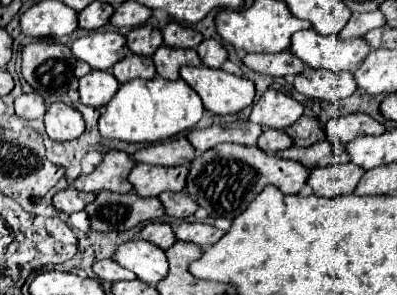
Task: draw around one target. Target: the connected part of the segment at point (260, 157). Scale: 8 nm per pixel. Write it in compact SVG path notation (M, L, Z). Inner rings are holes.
M221 143L193 159L187 177L187 191L203 209L209 211L211 217L233 219L241 215L267 185L277 185L283 193L295 195L307 183L307 177L309 171L297 161L269 155L259 147Z

